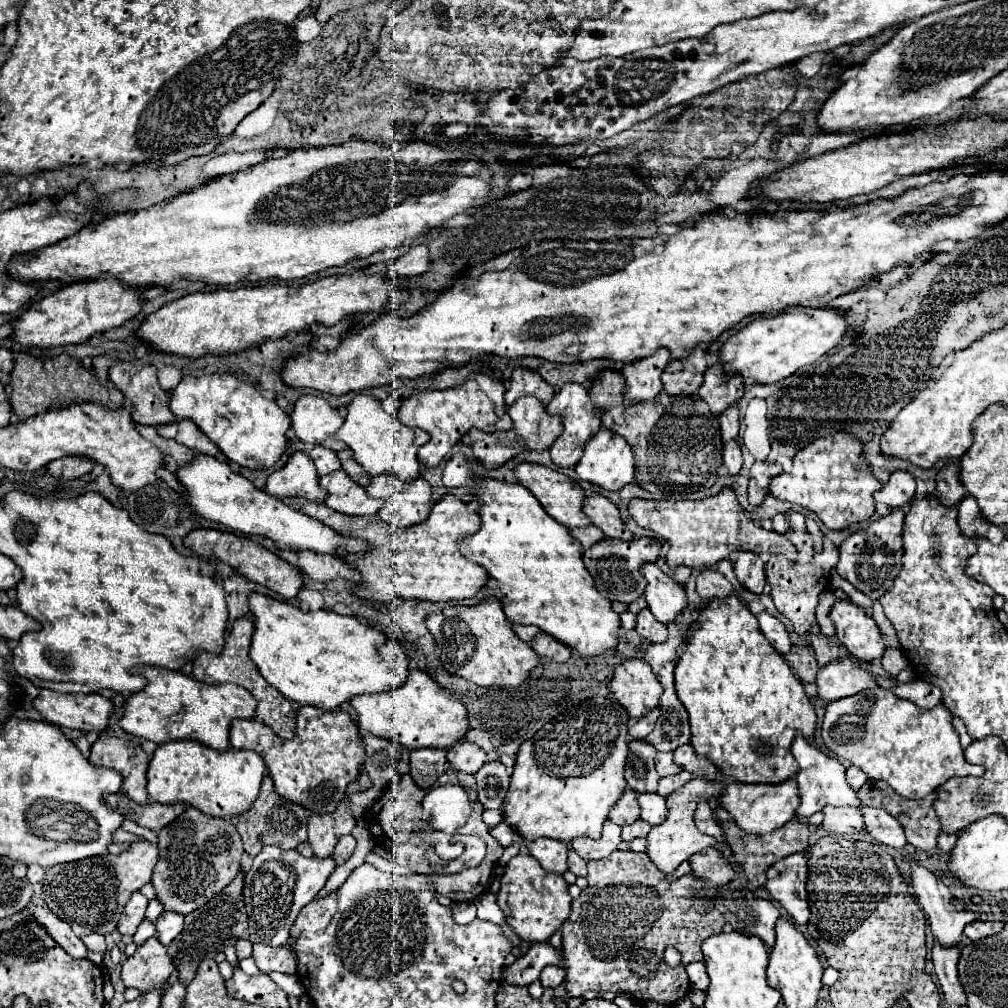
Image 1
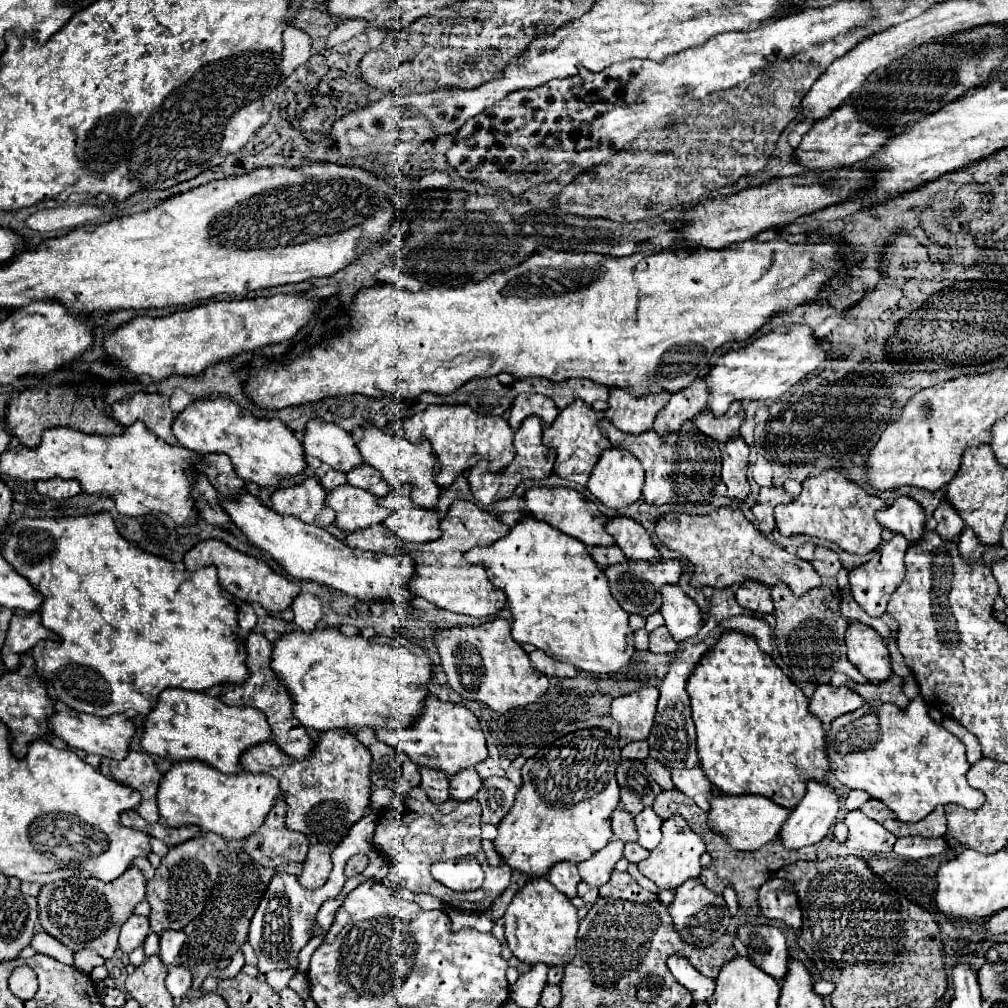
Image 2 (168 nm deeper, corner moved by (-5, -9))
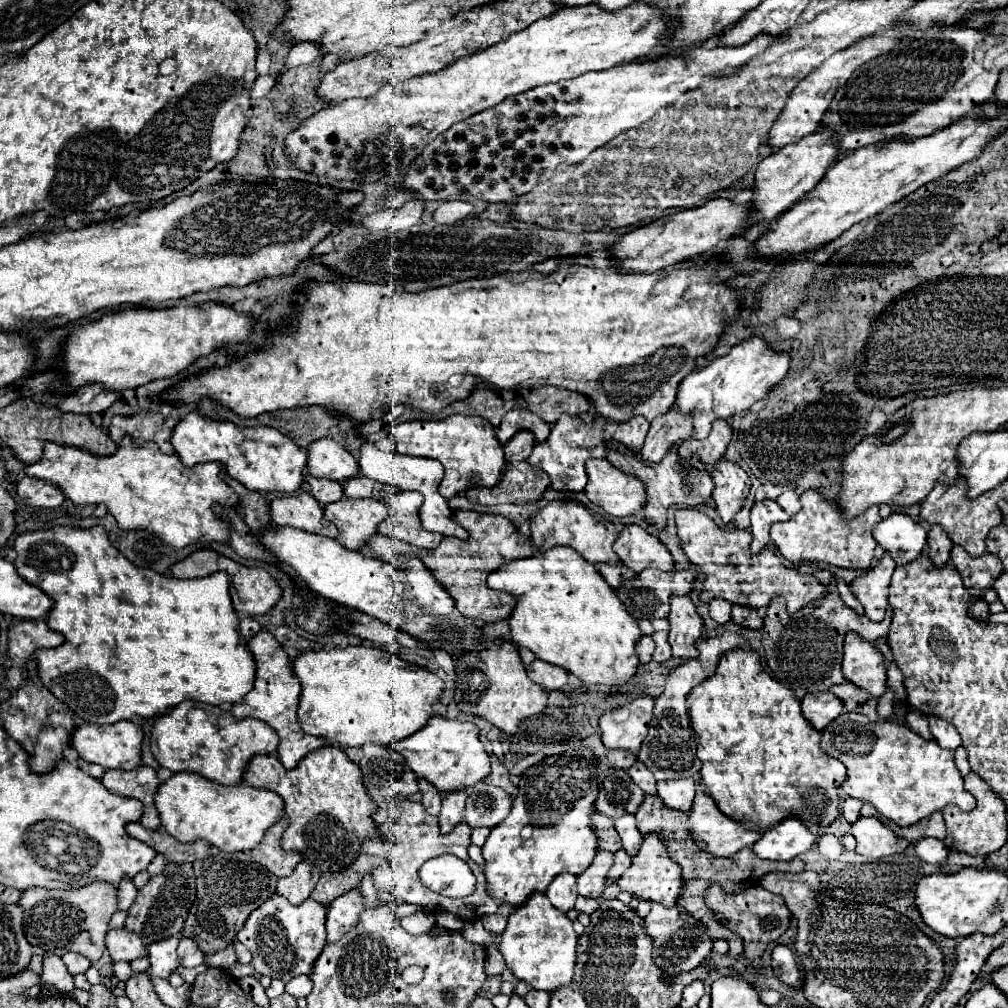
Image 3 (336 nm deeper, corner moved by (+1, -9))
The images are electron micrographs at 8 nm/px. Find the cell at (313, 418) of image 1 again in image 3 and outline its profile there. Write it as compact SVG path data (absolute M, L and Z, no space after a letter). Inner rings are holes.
M321 438L309 446L307 470L311 476L341 484L359 474L359 462L335 440Z

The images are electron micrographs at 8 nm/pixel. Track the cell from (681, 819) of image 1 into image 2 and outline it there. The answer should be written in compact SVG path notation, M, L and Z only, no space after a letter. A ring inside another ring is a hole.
M673 814L671 818L667 818L661 826L661 832L663 832L663 838L661 838L659 846L655 850L651 850L651 854L645 860L639 862L639 870L643 876L653 880L657 884L657 888L677 888L687 878L701 874L699 858L705 852L705 840L689 828L687 820L683 820L681 814Z

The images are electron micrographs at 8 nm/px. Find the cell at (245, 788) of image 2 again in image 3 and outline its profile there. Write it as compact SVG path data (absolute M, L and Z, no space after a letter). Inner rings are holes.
M179 772L163 782L155 806L163 828L175 840L183 844L205 840L223 852L253 850L263 840L265 832L285 816L283 798L269 790L257 790L249 784L221 786L191 772Z

